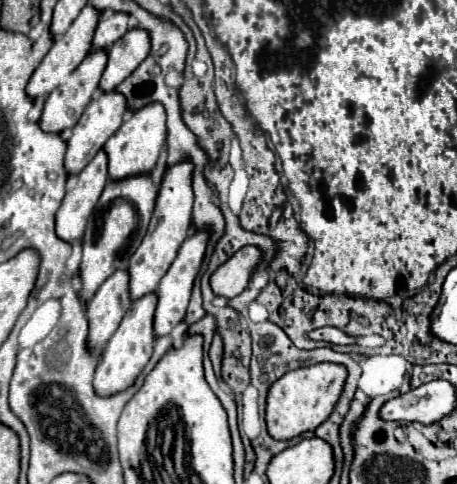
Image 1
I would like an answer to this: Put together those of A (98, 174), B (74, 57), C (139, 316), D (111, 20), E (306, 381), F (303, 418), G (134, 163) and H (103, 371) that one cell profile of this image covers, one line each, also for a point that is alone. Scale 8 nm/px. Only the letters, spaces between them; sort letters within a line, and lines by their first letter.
A
B
C H
D
E F
G

